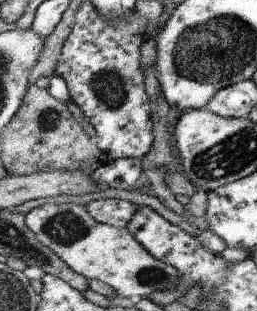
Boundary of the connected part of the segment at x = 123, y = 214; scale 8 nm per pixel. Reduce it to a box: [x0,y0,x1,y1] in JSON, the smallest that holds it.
[85,198,137,228]

